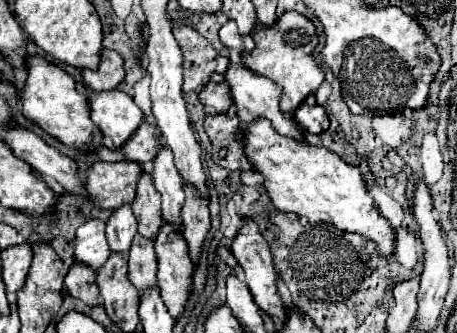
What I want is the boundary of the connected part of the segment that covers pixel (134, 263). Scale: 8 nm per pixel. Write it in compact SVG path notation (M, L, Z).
M134 239L128 255L128 279L132 285L142 293L144 289L152 287L156 283L156 255L154 255L154 243L148 239Z

